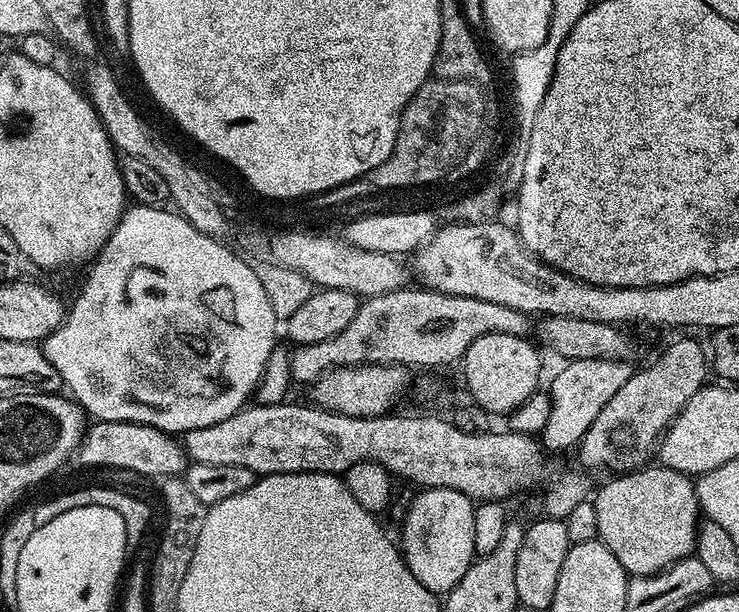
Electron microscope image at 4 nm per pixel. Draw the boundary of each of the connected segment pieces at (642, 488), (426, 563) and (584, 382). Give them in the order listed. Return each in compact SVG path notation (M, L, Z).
M645 466L633 472L613 475L613 480L606 481L594 492L594 503L598 510L598 538L632 576L660 572L674 562L693 555L696 550L696 533L702 523L693 477L673 468L652 467Z
M424 488L412 500L412 505L407 505L402 517L404 523L404 544L402 540L402 555L404 563L429 590L437 594L447 594L470 570L472 561L476 559L474 550L474 502L466 494L453 488Z
M586 358L570 360L563 365L564 369L552 380L550 395L552 409L546 420L542 433L542 444L545 449L571 448L579 445L583 436L590 430L591 423L601 414L610 398L630 379L634 368L628 360L607 360L606 358Z

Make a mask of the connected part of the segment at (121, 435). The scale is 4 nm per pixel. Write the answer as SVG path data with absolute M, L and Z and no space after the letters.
M105 420L87 425L78 449L79 456L88 468L125 468L140 476L158 476L157 478L179 477L190 463L188 455L184 453L183 443L175 435L154 426Z

